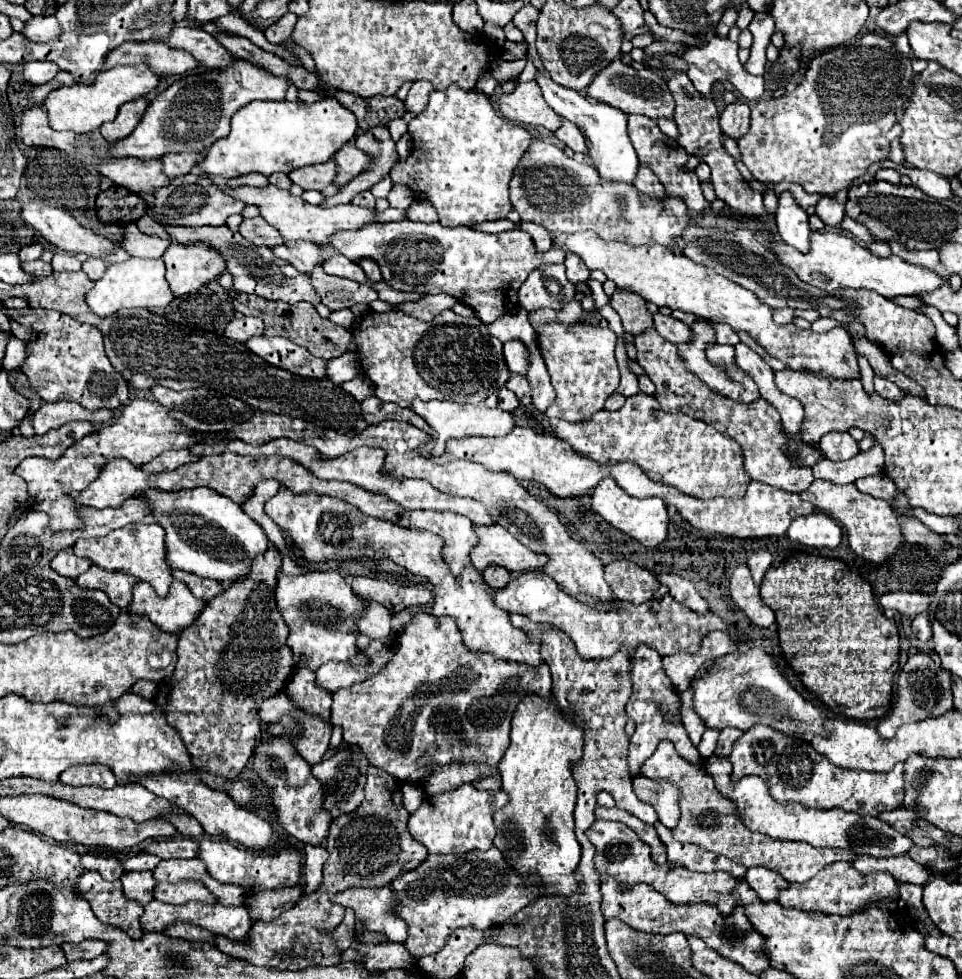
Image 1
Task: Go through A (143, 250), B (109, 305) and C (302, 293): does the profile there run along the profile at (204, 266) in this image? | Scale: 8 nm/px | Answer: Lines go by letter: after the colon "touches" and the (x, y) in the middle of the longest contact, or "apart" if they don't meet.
A: touches (165, 249)
B: touches (166, 279)
C: touches (208, 247)

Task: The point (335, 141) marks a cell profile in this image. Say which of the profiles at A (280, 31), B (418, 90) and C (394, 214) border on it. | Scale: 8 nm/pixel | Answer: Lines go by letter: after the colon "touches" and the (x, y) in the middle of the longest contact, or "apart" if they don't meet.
A: apart
B: apart
C: apart

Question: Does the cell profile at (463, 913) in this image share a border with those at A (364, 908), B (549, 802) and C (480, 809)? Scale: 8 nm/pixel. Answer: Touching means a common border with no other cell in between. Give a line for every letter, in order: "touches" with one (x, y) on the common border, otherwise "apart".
A: touches (398, 914)
B: touches (499, 850)
C: touches (461, 853)

